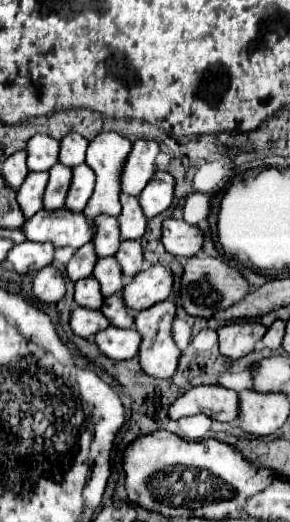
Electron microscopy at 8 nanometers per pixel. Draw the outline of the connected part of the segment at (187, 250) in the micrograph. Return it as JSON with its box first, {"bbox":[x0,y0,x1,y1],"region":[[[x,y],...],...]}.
{"bbox":[162,219,204,257],"region":[[[166,219],[162,227],[162,243],[176,257],[194,257],[204,247],[204,231],[184,219]]]}

